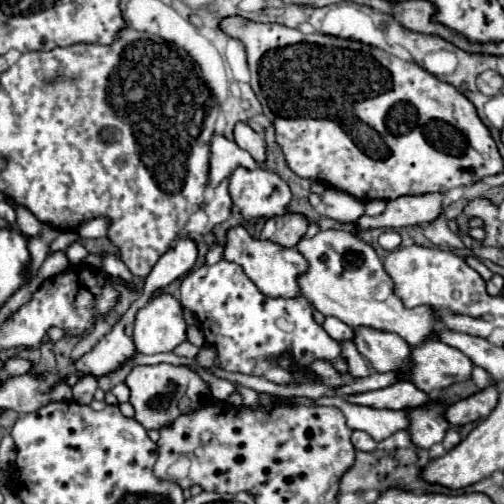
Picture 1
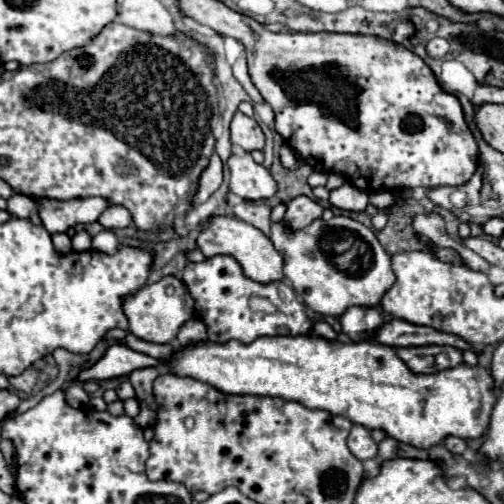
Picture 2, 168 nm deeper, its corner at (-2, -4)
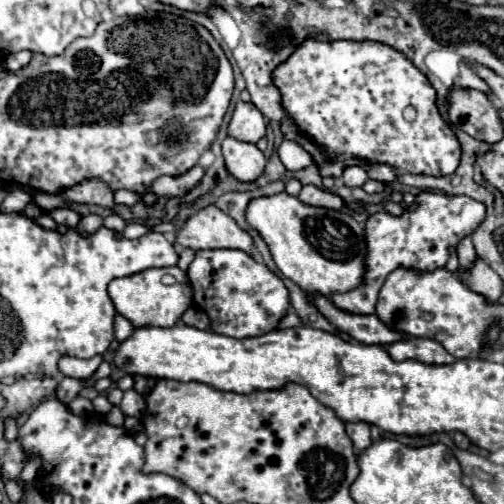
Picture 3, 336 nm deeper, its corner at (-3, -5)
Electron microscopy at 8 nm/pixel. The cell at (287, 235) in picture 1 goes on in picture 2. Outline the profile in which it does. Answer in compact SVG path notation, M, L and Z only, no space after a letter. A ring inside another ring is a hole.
M300 195L286 205L284 227L286 229L304 229L314 219L320 219L320 217L322 217L322 207L314 199Z

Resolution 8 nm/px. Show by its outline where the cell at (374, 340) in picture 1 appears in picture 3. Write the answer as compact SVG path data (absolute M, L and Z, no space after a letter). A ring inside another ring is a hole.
M419 192L415 196L415 210L403 210L401 216L377 212L365 222L365 282L357 290L333 294L333 304L353 314L373 314L377 294L385 278L395 268L409 268L417 272L433 272L443 268L449 260L449 250L471 236L485 220L485 204L469 196L447 196L443 192Z

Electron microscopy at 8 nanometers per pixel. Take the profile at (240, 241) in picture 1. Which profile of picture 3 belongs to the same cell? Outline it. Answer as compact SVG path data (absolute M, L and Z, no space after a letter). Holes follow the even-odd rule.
M213 204L189 216L177 232L175 242L191 250L237 248L243 252L251 252L253 248L251 236L243 232L231 216L227 216Z

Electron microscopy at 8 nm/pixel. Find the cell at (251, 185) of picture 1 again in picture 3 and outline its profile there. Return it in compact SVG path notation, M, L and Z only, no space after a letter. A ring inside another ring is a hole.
M231 136L223 140L223 158L225 158L227 170L237 180L243 180L243 182L251 182L259 178L267 164L263 152L255 144L241 142Z

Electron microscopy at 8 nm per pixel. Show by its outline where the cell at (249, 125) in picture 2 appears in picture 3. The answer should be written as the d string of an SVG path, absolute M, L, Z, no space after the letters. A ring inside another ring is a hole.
M239 100L233 110L233 118L229 122L229 136L257 144L257 140L265 136L265 130L267 118L253 106L253 102Z

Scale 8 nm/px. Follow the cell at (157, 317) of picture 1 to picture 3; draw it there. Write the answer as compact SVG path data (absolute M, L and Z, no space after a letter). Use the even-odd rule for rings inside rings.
M171 266L171 268L149 268L149 270L143 270L139 274L133 274L133 276L115 278L109 284L109 296L111 296L117 312L123 314L125 318L129 318L133 322L133 326L161 326L161 328L173 326L175 322L179 322L181 314L193 302L189 278L177 266ZM163 274L173 274L177 282L173 286L165 286L161 282Z

